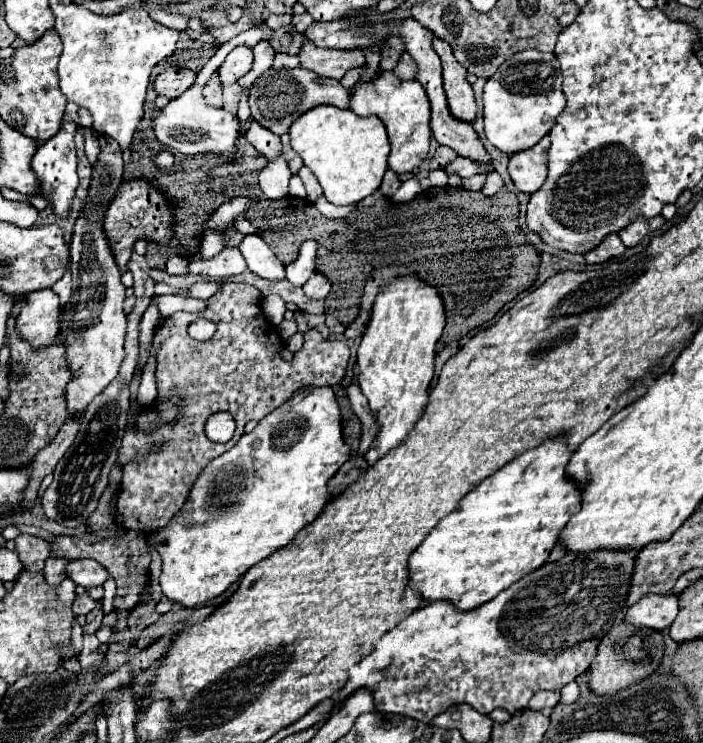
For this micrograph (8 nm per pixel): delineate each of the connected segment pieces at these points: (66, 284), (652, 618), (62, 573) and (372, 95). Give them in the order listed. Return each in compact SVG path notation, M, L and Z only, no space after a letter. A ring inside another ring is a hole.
M66 271L66 275L52 287L58 295L60 295L60 309L66 307L66 303L70 301L70 295L72 295L72 283L70 283L70 273Z
M676 593L668 595L646 595L634 607L628 609L626 619L636 627L650 627L656 631L668 629L678 615L678 597Z
M56 555L48 557L46 567L44 567L44 575L46 575L46 583L48 585L60 585L68 575L66 575L66 565L70 561L66 559L58 559Z
M382 71L372 81L360 81L352 87L350 109L356 115L378 115L386 125L392 153L388 165L396 173L414 171L428 157L428 147L432 139L430 131L430 103L424 87L418 81L402 81L392 71Z

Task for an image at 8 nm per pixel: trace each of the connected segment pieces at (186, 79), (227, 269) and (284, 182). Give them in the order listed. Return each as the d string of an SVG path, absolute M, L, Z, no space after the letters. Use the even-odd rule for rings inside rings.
M170 67L164 73L160 73L154 81L154 89L160 95L166 95L168 99L174 99L178 95L182 95L186 89L190 89L194 85L196 73L184 67Z
M224 247L216 257L190 261L190 274L205 274L211 277L230 277L246 269L246 261L236 247Z
M276 159L274 163L268 163L266 169L260 171L260 189L270 199L282 199L288 195L288 181L292 173L286 165L286 159Z

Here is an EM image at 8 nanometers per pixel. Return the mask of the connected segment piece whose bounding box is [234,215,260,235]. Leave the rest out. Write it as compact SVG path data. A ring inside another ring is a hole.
M242 215L234 221L234 227L236 227L240 233L244 233L244 235L260 235L260 229L254 227L250 221L246 221Z

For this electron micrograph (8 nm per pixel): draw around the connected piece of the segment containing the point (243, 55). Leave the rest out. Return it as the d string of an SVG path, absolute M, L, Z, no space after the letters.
M236 47L236 49L232 49L232 53L226 57L224 65L218 69L220 85L226 87L226 85L236 83L240 77L244 77L252 69L252 63L254 63L252 47Z

